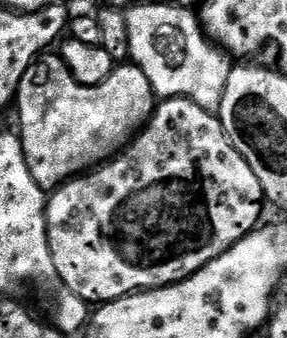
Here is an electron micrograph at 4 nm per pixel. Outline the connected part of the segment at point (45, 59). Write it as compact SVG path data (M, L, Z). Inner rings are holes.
M43 53L30 64L16 97L25 162L45 192L116 156L141 131L156 107L150 81L132 62L117 65L108 79L88 87L71 74L61 55L52 53Z

